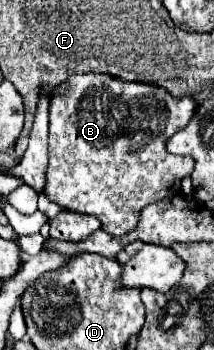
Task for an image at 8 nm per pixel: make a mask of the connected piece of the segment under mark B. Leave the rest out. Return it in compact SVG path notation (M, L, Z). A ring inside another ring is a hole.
M108 73L70 75L54 89L50 99L50 159L44 185L46 197L68 211L98 217L102 229L114 237L132 231L142 207L156 203L162 197L182 193L180 181L194 169L194 159L190 155L172 155L166 149L166 141L190 123L194 107L196 101L192 97L174 99L162 87L148 83L122 81L118 77L110 77Z

